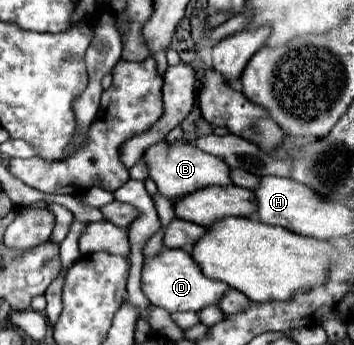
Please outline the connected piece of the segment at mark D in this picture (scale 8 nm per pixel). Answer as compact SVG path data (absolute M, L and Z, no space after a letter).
M166 249L162 255L154 259L146 259L142 269L142 291L152 305L166 309L168 313L176 311L202 311L204 307L218 305L220 299L232 287L222 281L212 281L202 275L202 269L194 261L194 257L184 249Z

